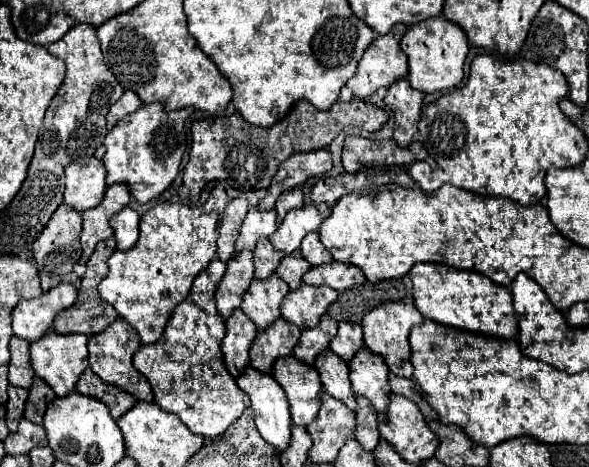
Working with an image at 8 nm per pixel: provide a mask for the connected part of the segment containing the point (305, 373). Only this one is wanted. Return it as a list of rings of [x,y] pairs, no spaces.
[[[282,357],[274,363],[272,375],[288,395],[292,423],[300,427],[310,425],[318,415],[318,409],[322,407],[322,383],[318,381],[314,367],[300,363],[294,357]]]

